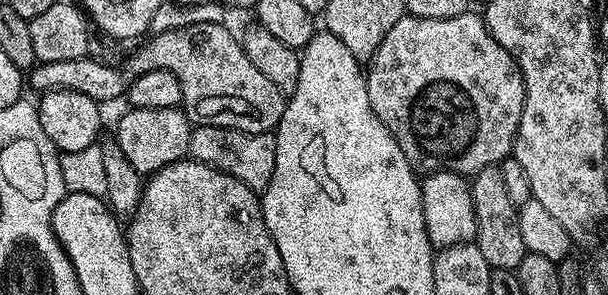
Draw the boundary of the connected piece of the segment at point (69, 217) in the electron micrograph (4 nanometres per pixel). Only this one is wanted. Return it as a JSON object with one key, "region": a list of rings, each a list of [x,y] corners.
{"region":[[[85,193],[64,194],[57,209],[51,214],[51,227],[71,263],[77,261],[127,261],[126,236],[118,216],[100,197]]]}

